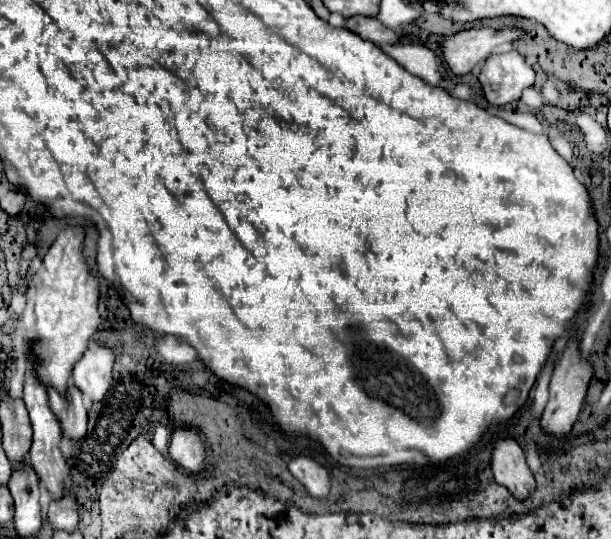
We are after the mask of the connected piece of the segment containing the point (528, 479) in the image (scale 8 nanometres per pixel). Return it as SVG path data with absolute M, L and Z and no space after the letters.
M498 439L490 461L496 483L508 487L516 499L524 499L536 487L534 475L526 465L522 447L514 439Z

